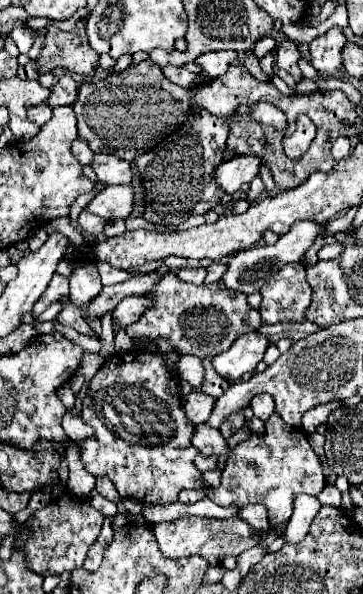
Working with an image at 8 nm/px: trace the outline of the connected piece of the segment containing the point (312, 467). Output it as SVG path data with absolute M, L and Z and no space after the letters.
M276 412L266 420L266 434L252 434L246 442L238 444L226 462L222 472L220 488L208 488L206 496L220 506L244 506L262 504L268 510L270 526L284 526L292 516L292 502L298 494L320 494L326 486L324 474L320 470L320 460L312 450L308 436L288 426Z

